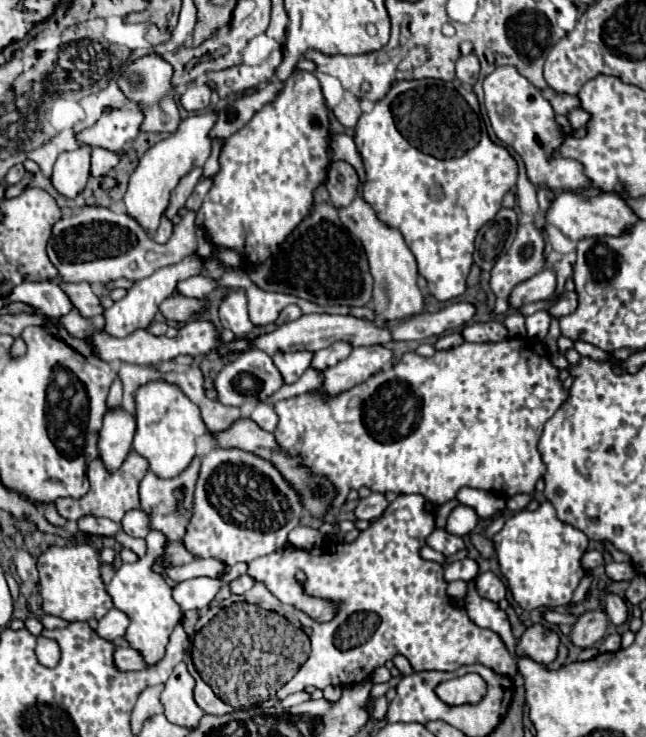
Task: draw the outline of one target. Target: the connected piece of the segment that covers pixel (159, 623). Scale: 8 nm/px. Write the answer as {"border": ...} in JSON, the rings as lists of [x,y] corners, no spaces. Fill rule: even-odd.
{"border":[[[151,531],[147,535],[147,555],[141,557],[137,563],[121,565],[115,571],[111,583],[107,585],[107,591],[109,591],[115,607],[125,611],[131,617],[131,625],[125,635],[127,641],[131,643],[131,647],[135,647],[143,653],[143,657],[147,659],[149,665],[157,663],[165,655],[169,635],[183,617],[181,607],[171,597],[171,587],[165,583],[163,575],[153,571],[153,561],[155,561],[155,557],[163,555],[165,541],[167,541],[165,535],[161,535],[159,531]]]}

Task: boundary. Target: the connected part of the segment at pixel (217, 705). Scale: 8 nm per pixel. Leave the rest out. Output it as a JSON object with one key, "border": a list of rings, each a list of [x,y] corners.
{"border":[[[187,655],[186,662],[188,671],[195,681],[197,681],[197,685],[195,685],[195,701],[197,701],[197,705],[199,705],[205,713],[211,713],[211,715],[225,715],[225,713],[233,712],[233,707],[227,705],[227,703],[223,703],[223,701],[213,693],[213,689],[201,679],[189,655]]]}

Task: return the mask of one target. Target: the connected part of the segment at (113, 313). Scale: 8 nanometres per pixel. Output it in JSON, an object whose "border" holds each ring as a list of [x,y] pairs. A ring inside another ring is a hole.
{"border":[[[189,255],[181,263],[175,263],[175,265],[169,265],[169,267],[161,267],[161,269],[153,271],[153,275],[137,281],[131,289],[127,289],[127,295],[123,299],[113,303],[113,307],[109,307],[105,311],[105,327],[103,327],[103,331],[107,335],[113,335],[113,337],[127,337],[127,335],[131,335],[137,329],[147,329],[151,325],[151,321],[155,319],[163,299],[167,299],[175,291],[175,285],[179,281],[187,279],[187,277],[199,275],[201,267],[203,267],[203,259],[197,257],[197,255]]]}

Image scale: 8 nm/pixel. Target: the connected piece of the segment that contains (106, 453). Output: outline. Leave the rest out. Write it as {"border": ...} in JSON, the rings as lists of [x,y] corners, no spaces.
{"border":[[[123,407],[105,411],[105,419],[99,431],[97,449],[109,471],[117,471],[131,451],[135,435],[135,417],[129,415]]]}

